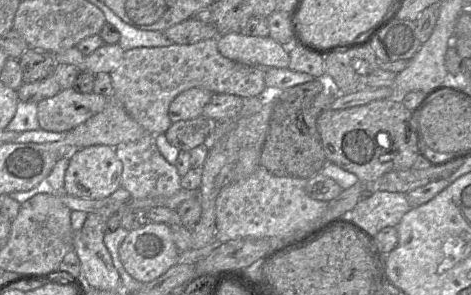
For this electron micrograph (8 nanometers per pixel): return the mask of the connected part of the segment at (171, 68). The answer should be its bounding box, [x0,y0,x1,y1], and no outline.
[110,38,265,137]

